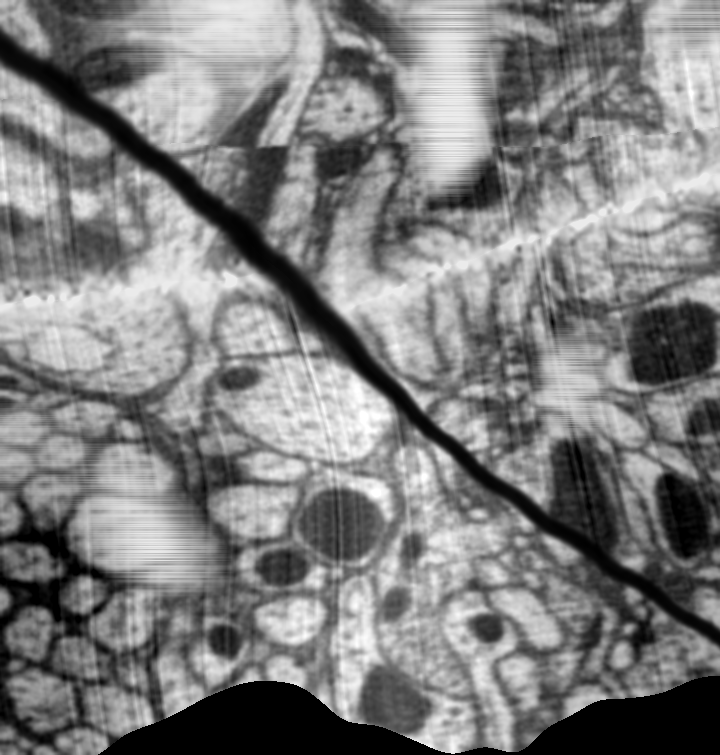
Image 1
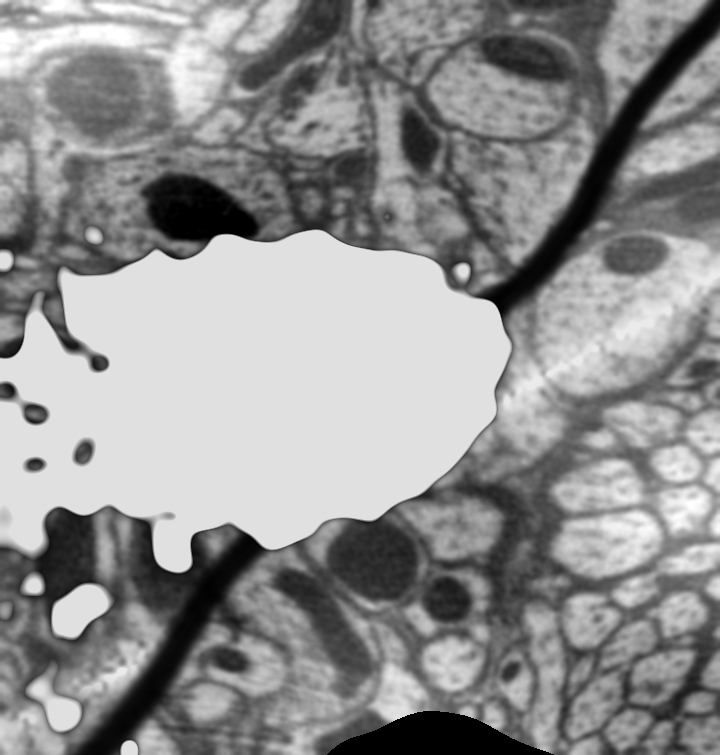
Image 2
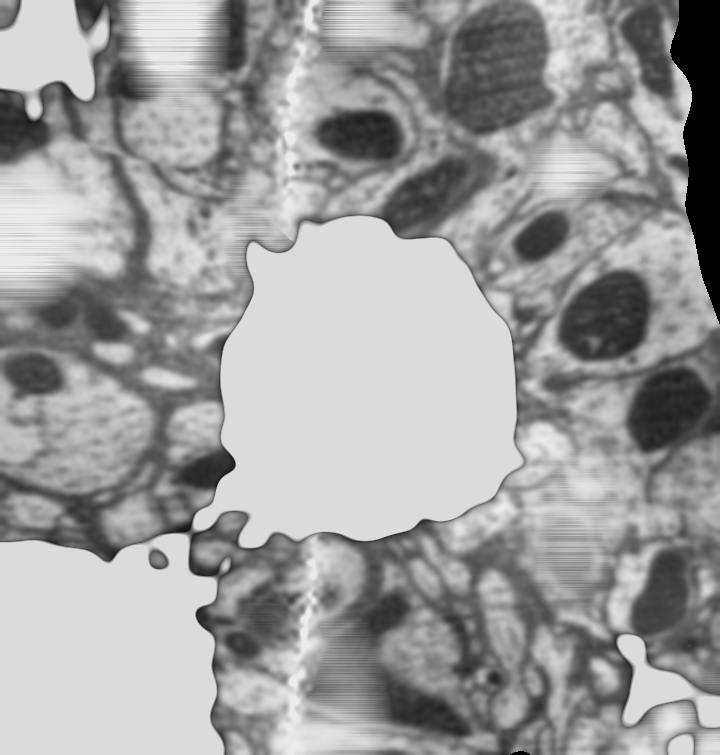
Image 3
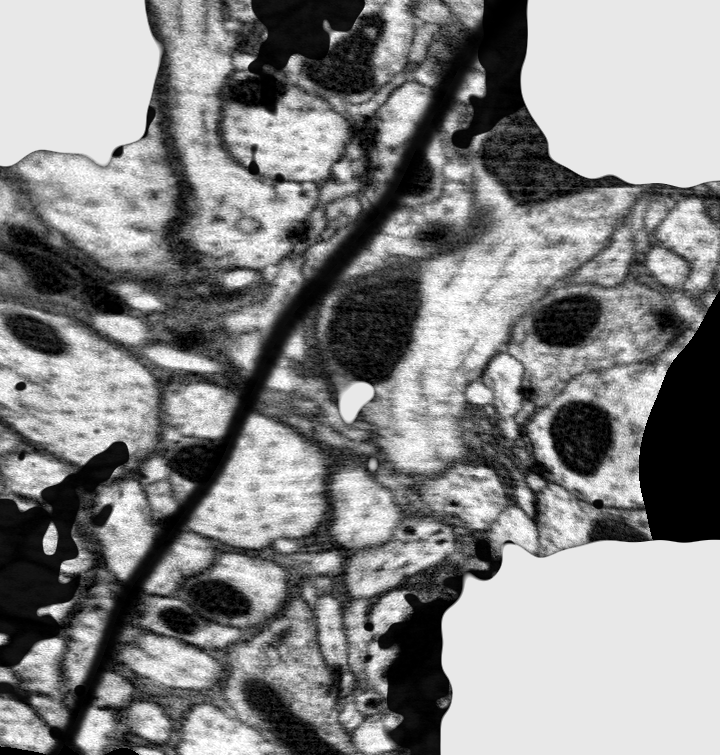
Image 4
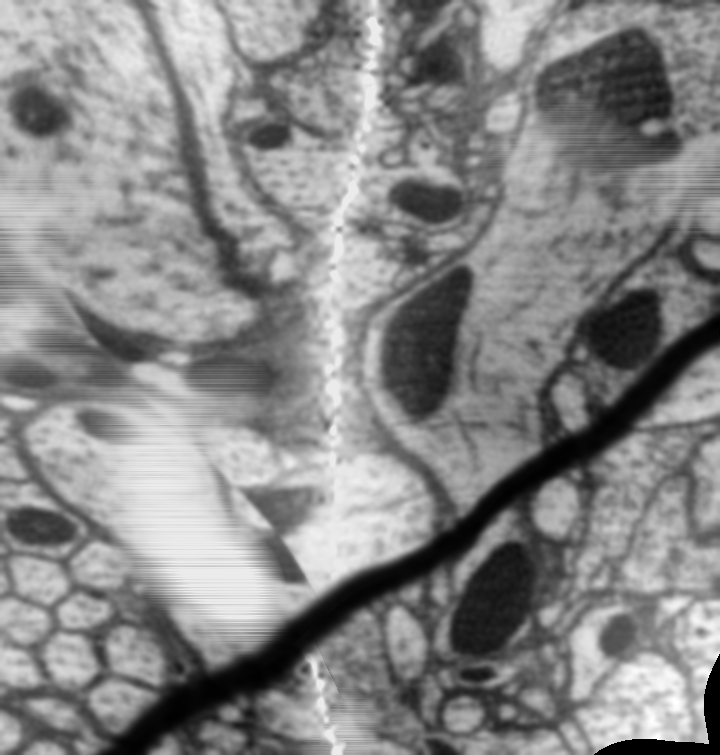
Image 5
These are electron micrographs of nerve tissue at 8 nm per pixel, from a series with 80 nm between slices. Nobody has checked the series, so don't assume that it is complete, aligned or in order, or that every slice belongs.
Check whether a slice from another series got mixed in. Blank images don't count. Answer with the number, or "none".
none

